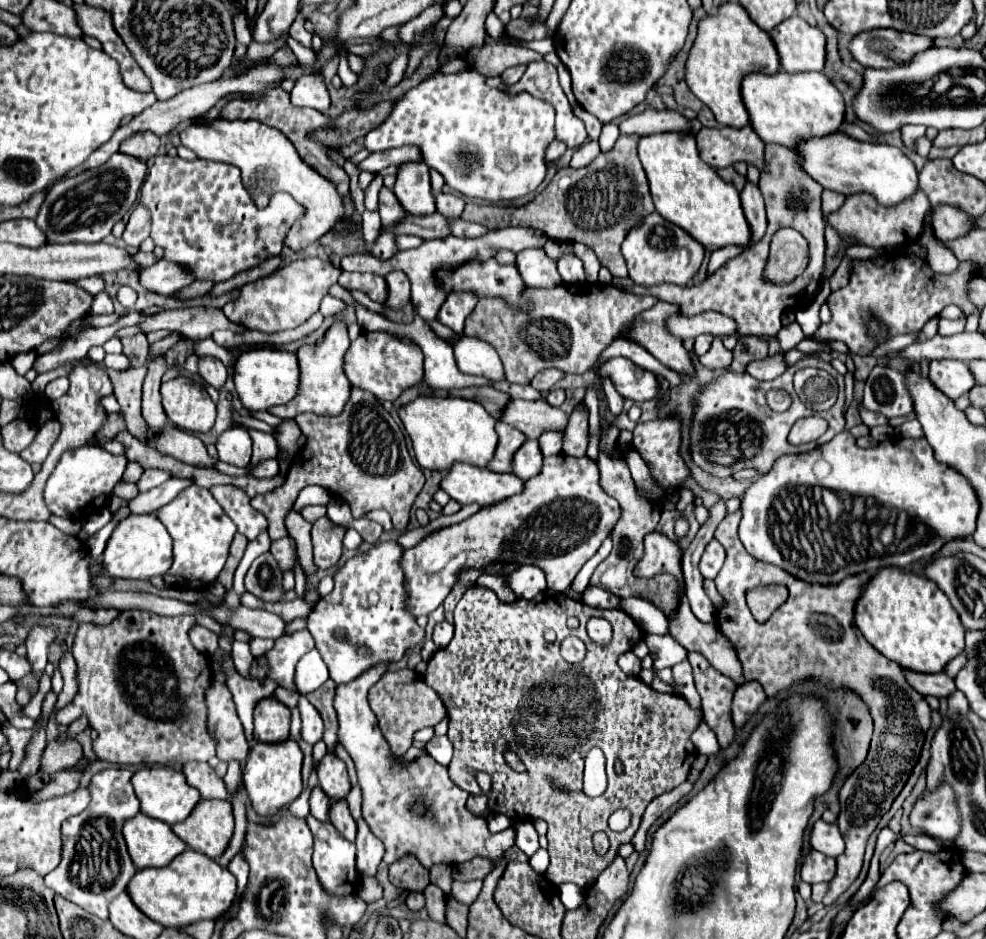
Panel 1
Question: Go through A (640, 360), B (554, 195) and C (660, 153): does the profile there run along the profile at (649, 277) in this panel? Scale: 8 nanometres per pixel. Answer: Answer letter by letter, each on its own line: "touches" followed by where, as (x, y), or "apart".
A: apart
B: touches (625, 238)
C: touches (680, 227)

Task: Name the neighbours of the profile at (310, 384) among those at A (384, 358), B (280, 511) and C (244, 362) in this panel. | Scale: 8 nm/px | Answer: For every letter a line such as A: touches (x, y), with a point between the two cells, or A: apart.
A: touches (343, 363)
B: touches (328, 416)
C: touches (298, 387)

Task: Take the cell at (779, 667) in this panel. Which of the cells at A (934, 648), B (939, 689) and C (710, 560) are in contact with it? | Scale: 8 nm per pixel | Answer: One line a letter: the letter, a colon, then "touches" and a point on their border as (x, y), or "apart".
A: touches (863, 634)
B: touches (911, 685)
C: touches (724, 557)

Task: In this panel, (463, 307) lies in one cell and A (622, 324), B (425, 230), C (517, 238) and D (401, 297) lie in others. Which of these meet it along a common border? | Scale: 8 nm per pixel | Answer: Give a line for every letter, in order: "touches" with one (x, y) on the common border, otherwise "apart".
A: touches (468, 315)
B: apart
C: touches (440, 306)
D: apart

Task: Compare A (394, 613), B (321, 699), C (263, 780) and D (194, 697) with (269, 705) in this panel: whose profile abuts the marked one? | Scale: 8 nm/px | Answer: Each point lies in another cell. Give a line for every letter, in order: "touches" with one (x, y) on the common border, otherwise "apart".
A: apart
B: apart
C: touches (272, 742)
D: apart

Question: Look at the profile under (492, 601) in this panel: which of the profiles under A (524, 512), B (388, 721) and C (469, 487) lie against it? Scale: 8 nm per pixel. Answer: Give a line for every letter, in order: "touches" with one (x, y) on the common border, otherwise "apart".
A: touches (555, 592)
B: touches (435, 693)
C: apart

